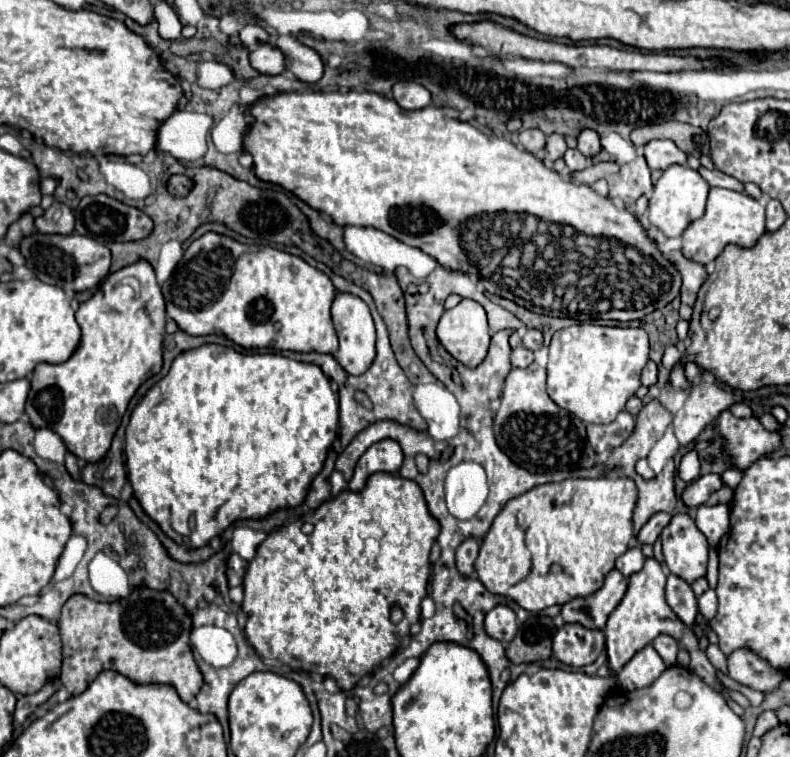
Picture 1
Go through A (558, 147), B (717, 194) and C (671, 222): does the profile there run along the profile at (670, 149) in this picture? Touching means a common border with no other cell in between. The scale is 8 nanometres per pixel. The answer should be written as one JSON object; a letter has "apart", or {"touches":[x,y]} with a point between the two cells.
{"A":"apart","B":"apart","C":{"touches":[673,164]}}

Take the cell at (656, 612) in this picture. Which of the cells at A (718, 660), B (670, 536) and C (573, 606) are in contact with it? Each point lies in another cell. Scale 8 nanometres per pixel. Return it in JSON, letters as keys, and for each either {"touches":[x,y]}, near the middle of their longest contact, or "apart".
{"A":{"touches":[709,660]},"B":{"touches":[663,565]},"C":{"touches":[619,601]}}

